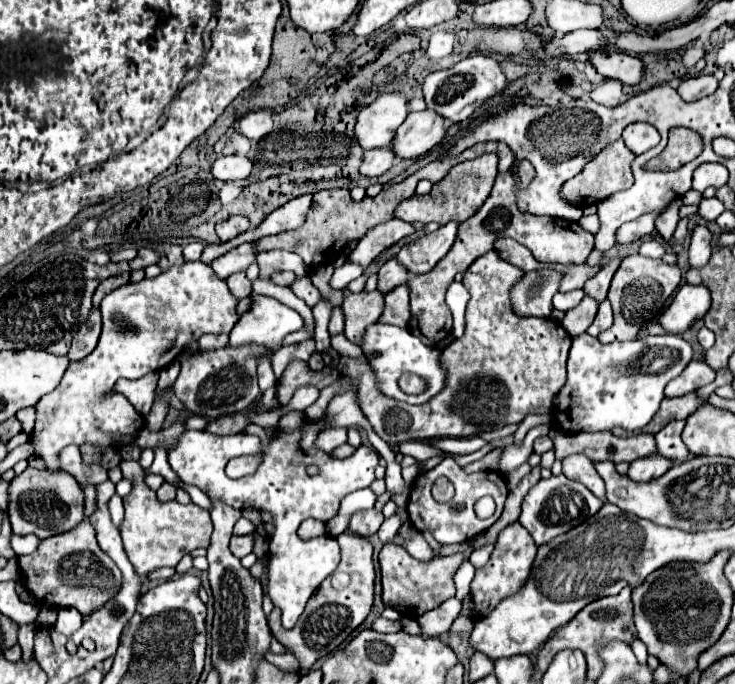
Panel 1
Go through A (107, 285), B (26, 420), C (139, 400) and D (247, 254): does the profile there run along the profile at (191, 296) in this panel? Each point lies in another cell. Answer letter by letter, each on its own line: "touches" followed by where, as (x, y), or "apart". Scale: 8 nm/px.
A: touches (112, 291)
B: touches (34, 420)
C: touches (126, 396)
D: touches (216, 274)

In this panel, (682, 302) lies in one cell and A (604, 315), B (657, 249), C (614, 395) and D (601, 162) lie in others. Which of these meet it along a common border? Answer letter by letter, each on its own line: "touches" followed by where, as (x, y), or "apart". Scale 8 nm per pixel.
A: apart
B: apart
C: touches (672, 334)
D: apart

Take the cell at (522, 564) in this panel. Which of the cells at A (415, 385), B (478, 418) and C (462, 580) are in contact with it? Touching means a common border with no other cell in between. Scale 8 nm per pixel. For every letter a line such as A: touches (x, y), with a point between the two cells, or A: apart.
A: apart
B: apart
C: touches (471, 581)

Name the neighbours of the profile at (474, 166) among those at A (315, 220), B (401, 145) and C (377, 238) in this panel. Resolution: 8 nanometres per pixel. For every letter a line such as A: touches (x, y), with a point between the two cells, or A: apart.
A: touches (447, 173)
B: apart
C: touches (400, 219)

